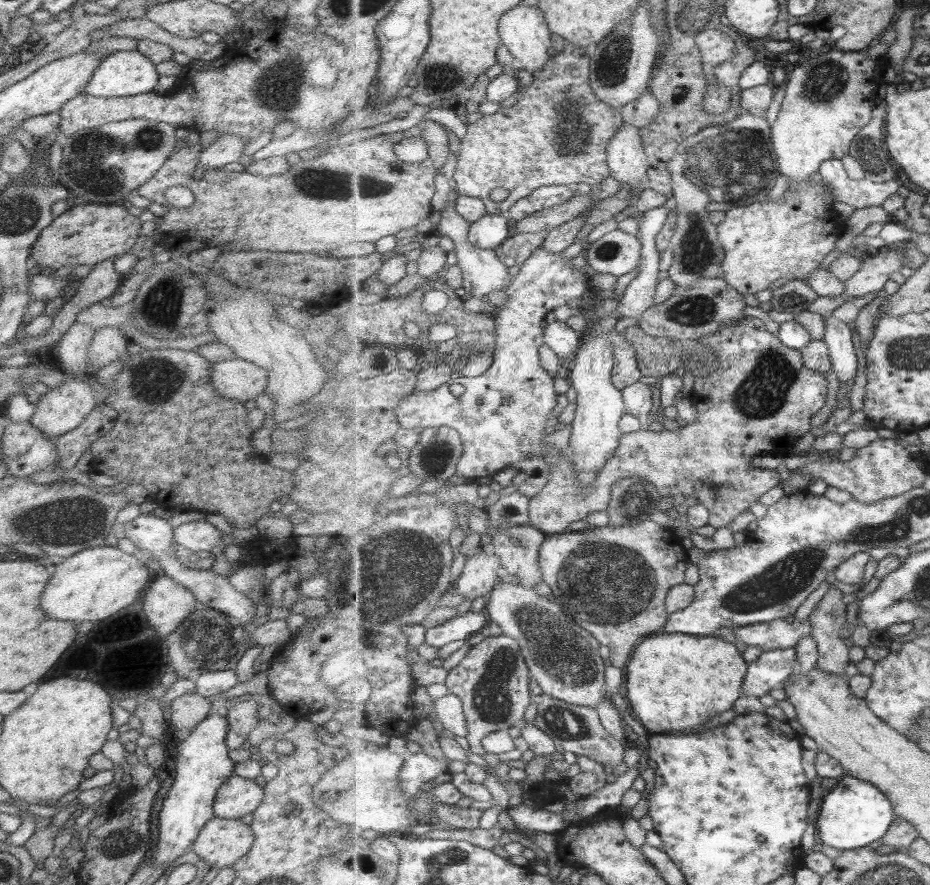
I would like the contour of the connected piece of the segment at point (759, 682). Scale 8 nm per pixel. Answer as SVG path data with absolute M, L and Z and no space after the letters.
M796 648L774 649L764 652L757 661L749 665L746 679L746 694L744 696L766 696L770 690L774 690L778 684L786 683L786 680L795 677L800 667L800 658Z

